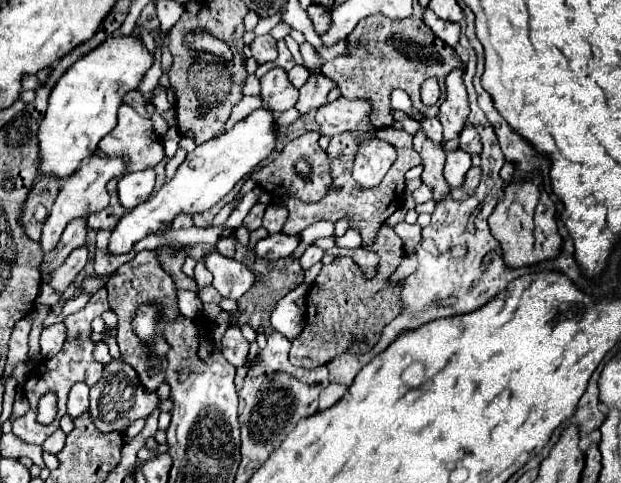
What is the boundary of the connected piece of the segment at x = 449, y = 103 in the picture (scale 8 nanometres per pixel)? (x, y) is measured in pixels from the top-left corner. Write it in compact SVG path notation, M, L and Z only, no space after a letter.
M453 69L447 75L447 99L443 101L439 115L437 115L445 129L443 141L459 137L459 133L463 131L467 123L469 105L467 105L467 89L463 83L463 73L465 73L463 69Z

